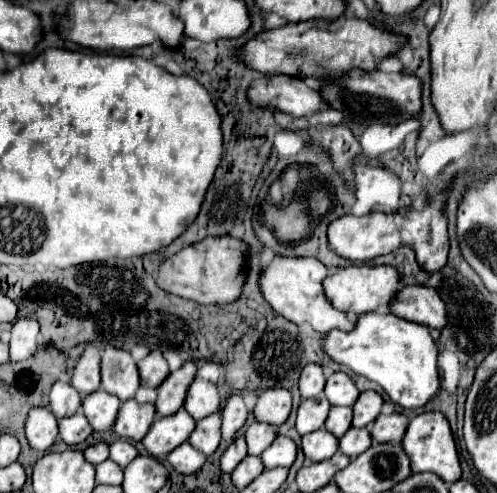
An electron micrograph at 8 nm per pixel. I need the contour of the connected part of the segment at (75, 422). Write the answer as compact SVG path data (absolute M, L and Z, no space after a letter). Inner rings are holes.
M76 412L74 416L66 416L58 420L58 426L60 426L60 438L70 446L84 442L92 434L92 426L88 424L82 412Z

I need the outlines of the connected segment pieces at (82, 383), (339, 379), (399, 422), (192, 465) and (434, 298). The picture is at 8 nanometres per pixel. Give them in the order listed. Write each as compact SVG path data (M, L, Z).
M88 346L84 354L80 356L74 376L72 376L72 386L82 394L88 396L100 388L100 352L94 346Z
M334 372L326 382L324 394L332 406L354 406L360 396L360 390L356 388L348 374Z
M380 414L372 424L370 432L376 442L400 444L406 434L406 428L408 428L408 418L404 414L390 414L390 416Z
M186 442L186 444L178 446L174 452L170 452L166 456L166 460L180 474L194 474L194 472L198 472L198 468L204 466L206 456L202 452L198 452L196 448L192 448L192 444Z
M406 286L398 292L392 304L392 312L408 322L424 324L428 328L442 330L446 320L446 306L438 292L430 286Z

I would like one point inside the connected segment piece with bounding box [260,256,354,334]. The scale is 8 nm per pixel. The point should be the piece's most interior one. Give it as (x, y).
(293, 286)

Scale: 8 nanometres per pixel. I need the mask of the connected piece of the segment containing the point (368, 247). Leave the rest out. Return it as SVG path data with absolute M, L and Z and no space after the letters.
M440 192L432 196L430 200L426 200L422 210L408 206L406 212L392 212L392 214L384 214L384 212L370 212L366 216L346 214L330 224L328 242L336 250L338 256L352 260L352 262L372 260L376 256L390 254L398 246L410 246L420 266L426 272L436 272L438 268L444 268L448 250L450 250L448 218L444 214L446 198L448 198L448 192Z

